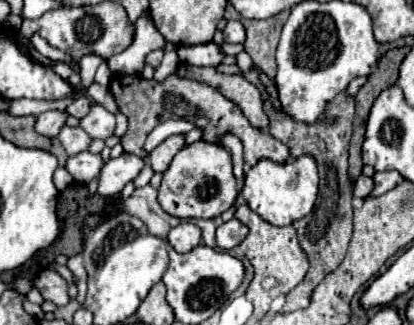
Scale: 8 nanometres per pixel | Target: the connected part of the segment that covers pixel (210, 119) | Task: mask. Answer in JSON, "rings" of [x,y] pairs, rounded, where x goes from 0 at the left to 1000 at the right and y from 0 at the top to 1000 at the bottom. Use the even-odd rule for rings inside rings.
{"rings":[[[338,231],[333,237],[271,237],[266,280],[290,342],[309,360],[309,403],[295,422],[295,452],[304,471],[357,483],[357,465],[348,465],[348,434],[357,409],[401,366],[449,366],[488,397],[488,434],[502,434],[502,440],[531,440],[531,422],[546,409],[570,415],[589,446],[589,489],[599,508],[618,508],[628,489],[691,502],[700,483],[700,458],[681,434],[662,428],[652,409],[614,397],[594,372],[589,348],[556,305],[536,298],[527,274],[493,262],[483,249],[440,243],[430,231],[411,231],[396,255],[377,255],[372,243],[353,249]]]}

